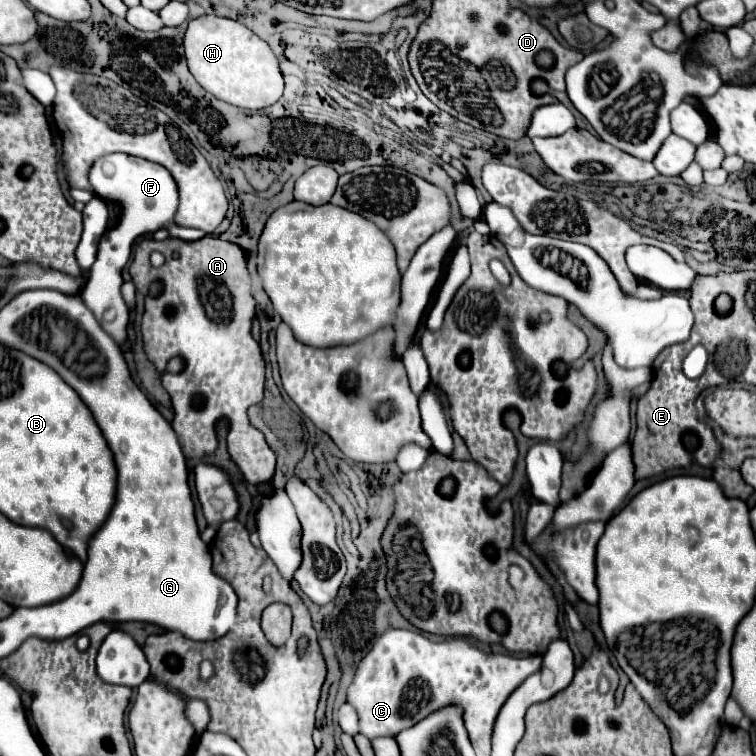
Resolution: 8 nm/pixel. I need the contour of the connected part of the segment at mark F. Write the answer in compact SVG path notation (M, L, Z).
M111 153L105 155L103 159L93 161L87 177L91 189L95 189L99 197L121 203L123 211L119 225L115 229L109 229L101 237L97 261L89 271L89 279L81 291L81 299L87 305L87 309L91 309L99 325L121 345L127 339L127 323L129 323L129 309L121 297L121 285L123 285L121 269L129 261L129 251L135 239L147 233L155 233L159 229L165 229L169 231L171 237L183 241L197 241L207 233L199 229L187 229L175 223L175 213L179 203L177 183L173 181L173 175L169 175L169 171L157 163L139 157L129 157L125 153Z

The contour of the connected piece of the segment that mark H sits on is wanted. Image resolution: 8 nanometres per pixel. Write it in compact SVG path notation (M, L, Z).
M203 15L189 21L183 45L189 71L197 83L217 99L243 109L265 109L281 99L283 75L279 71L279 61L271 47L243 23L217 15Z

